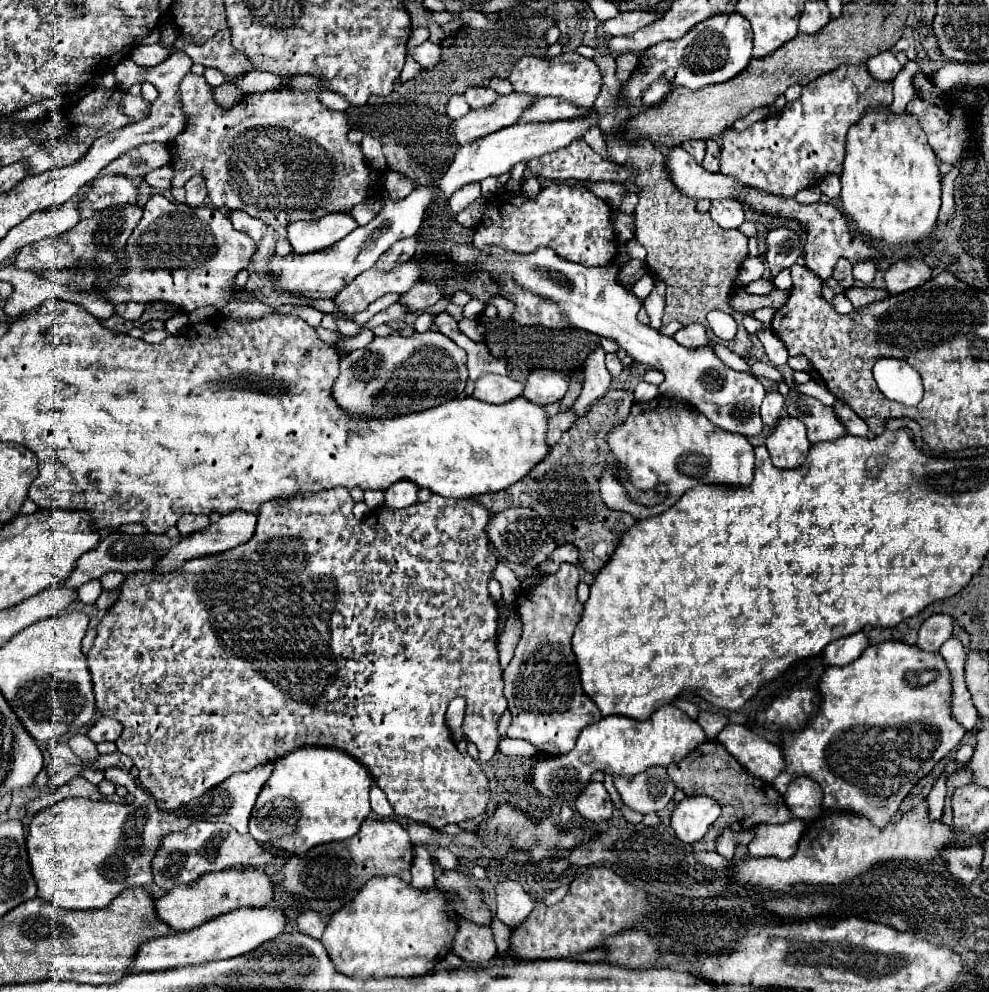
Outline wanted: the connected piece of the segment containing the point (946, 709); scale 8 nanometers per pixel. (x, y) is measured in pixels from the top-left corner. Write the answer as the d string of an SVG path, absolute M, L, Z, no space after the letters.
M882 642L882 644L874 644L868 646L862 656L854 662L850 662L848 666L826 666L822 678L818 680L818 692L820 692L820 708L818 708L818 716L812 716L806 726L802 730L798 730L794 736L790 732L784 732L780 736L782 740L782 756L786 762L786 770L780 774L778 780L774 780L774 788L780 794L786 794L788 784L798 778L798 776L808 776L810 780L818 782L824 790L824 800L822 800L822 808L824 810L834 810L834 812L850 812L850 814L858 814L868 818L870 822L874 822L874 826L886 826L890 824L890 820L894 818L894 814L898 812L898 806L902 804L902 800L910 794L910 790L926 776L932 772L932 768L952 750L960 744L960 740L964 738L966 730L952 718L950 714L950 694L952 694L952 686L950 686L950 676L948 676L948 668L946 662L942 660L940 654L934 652L922 652L916 646L908 646L904 642Z

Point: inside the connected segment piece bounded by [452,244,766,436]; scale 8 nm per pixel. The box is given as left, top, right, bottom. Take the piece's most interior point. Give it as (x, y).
(590, 298)

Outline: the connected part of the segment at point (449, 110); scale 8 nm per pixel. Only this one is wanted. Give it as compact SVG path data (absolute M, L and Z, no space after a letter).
M456 94L450 98L448 106L446 106L446 114L454 120L454 118L460 118L462 114L468 114L472 108L468 106L468 102L464 100L464 95Z

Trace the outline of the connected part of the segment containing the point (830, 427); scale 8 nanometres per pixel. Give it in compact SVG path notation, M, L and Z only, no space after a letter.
M784 384L780 388L780 392L786 398L788 416L794 416L806 424L810 444L836 440L846 434L842 422L836 418L834 410L830 406L824 406L820 400L816 400L812 396L804 396L804 394L790 396L790 390Z

